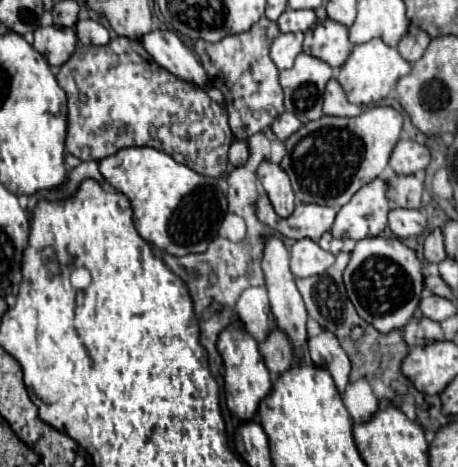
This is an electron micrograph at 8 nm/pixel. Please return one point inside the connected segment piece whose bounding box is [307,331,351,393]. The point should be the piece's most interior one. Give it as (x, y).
(325, 351)

